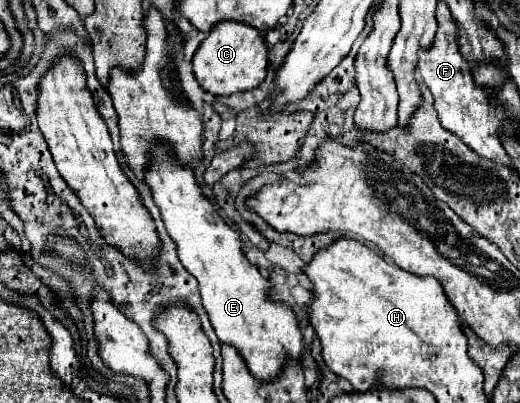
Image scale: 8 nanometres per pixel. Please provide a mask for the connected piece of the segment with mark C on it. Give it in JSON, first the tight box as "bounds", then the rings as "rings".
{"bounds":[193,21,267,95],"rings":[[[237,21],[217,23],[193,55],[193,73],[199,85],[213,95],[233,95],[255,89],[267,73],[267,47],[263,35]]]}

